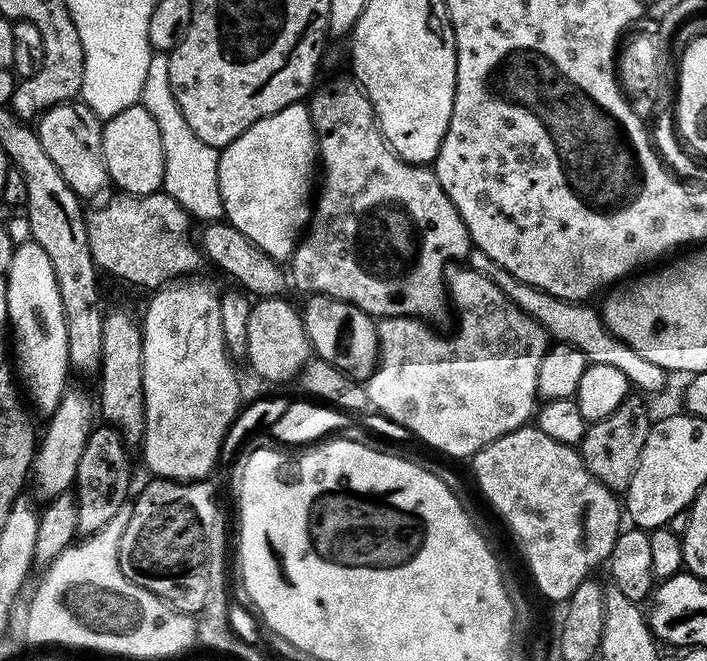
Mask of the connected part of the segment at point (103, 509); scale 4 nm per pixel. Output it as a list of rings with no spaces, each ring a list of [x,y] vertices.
[[[111,426],[93,427],[86,438],[86,446],[82,446],[82,458],[78,458],[78,474],[74,491],[78,502],[77,533],[91,534],[102,530],[120,508],[130,500],[128,487],[132,484],[132,460],[128,457],[129,445],[125,444],[124,436]]]

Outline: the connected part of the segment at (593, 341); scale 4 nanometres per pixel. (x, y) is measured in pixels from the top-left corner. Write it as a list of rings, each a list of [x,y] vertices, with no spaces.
[[[473,247],[472,251],[468,253],[466,264],[478,274],[490,278],[490,282],[494,282],[494,286],[498,286],[498,290],[502,290],[502,294],[506,294],[506,298],[514,301],[527,316],[533,316],[553,341],[569,344],[582,350],[582,354],[586,354],[589,364],[615,366],[617,370],[622,370],[622,374],[626,374],[628,383],[633,389],[644,394],[662,391],[664,383],[670,380],[669,373],[665,372],[662,366],[657,366],[655,362],[649,362],[647,358],[642,358],[642,354],[638,354],[638,350],[634,350],[634,346],[626,346],[626,342],[618,339],[604,325],[603,315],[597,309],[595,312],[591,308],[593,306],[591,303],[554,298],[554,294],[546,294],[534,286],[526,286],[526,282],[518,282],[518,278],[514,278],[514,274],[510,274],[510,270],[498,266],[498,262],[494,262],[494,258],[490,258],[477,247]]]

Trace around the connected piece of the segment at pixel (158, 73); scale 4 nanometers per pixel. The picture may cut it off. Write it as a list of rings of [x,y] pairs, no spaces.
[[[153,54],[150,66],[146,70],[146,83],[142,86],[140,102],[158,125],[158,134],[162,134],[162,154],[164,155],[163,191],[174,198],[188,215],[201,222],[223,221],[224,203],[218,190],[218,162],[221,149],[210,146],[190,130],[182,110],[178,110],[178,101],[174,99],[174,90],[170,90],[170,66],[167,55]]]

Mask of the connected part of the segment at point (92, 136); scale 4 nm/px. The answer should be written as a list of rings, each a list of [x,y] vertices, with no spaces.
[[[69,102],[54,106],[39,116],[34,129],[47,157],[57,166],[76,196],[96,196],[104,187],[109,187],[108,171],[102,154],[104,126],[101,117],[96,116],[88,104]]]

